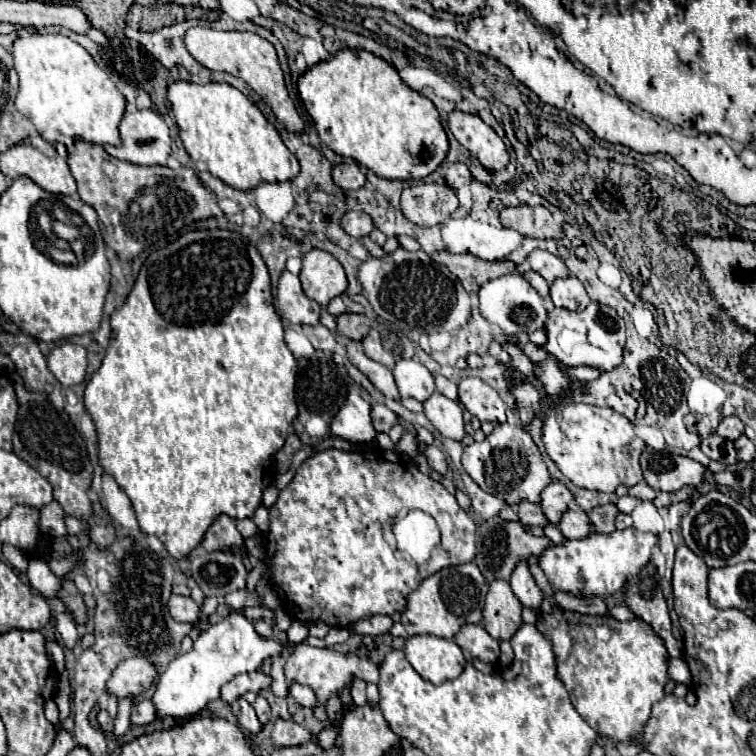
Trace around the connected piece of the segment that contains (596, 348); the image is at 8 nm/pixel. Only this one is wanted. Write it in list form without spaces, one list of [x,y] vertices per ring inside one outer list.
[[[590,303],[584,311],[568,311],[568,309],[552,309],[546,321],[546,353],[554,355],[562,365],[580,367],[588,365],[598,371],[612,371],[622,365],[622,351],[626,345],[626,327],[624,319],[608,305]]]

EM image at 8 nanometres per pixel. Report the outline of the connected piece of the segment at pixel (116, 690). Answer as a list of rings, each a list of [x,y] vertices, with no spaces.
[[[130,657],[118,665],[116,673],[112,673],[108,681],[108,693],[116,695],[118,699],[128,695],[136,697],[152,687],[156,677],[158,667],[154,661],[150,661],[148,657]]]

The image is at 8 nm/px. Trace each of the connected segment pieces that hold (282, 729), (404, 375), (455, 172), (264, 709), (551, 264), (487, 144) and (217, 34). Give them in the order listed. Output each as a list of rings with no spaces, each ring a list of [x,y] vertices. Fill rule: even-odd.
[[[278,719],[274,723],[274,731],[272,731],[272,743],[276,749],[282,747],[298,747],[304,745],[312,739],[312,735],[298,723],[294,721],[286,721],[286,719]]]
[[[414,357],[414,359],[400,359],[394,369],[394,379],[400,389],[402,397],[414,397],[418,401],[426,401],[434,391],[434,377],[432,373]]]
[[[452,163],[452,165],[446,165],[446,175],[444,177],[446,177],[446,185],[448,187],[458,189],[458,187],[470,183],[472,173],[464,163]]]
[[[258,695],[252,705],[254,705],[256,715],[258,715],[258,719],[262,721],[262,725],[266,725],[266,723],[270,721],[270,705],[268,705],[268,701],[266,701],[262,695]]]
[[[534,249],[528,257],[532,269],[536,273],[540,273],[548,283],[552,283],[558,277],[568,277],[568,267],[552,253],[542,251],[542,249]]]
[[[452,111],[448,117],[448,127],[458,143],[464,145],[486,169],[498,171],[508,165],[508,151],[504,141],[478,115]]]
[[[192,27],[186,31],[184,43],[186,43],[188,53],[200,65],[204,65],[212,71],[226,71],[226,73],[246,81],[272,109],[276,119],[286,125],[288,131],[300,133],[304,129],[304,123],[302,123],[292,99],[288,97],[284,73],[280,69],[276,49],[270,41],[262,39],[256,33],[248,33],[248,31],[216,31],[216,29],[208,29],[208,27]]]

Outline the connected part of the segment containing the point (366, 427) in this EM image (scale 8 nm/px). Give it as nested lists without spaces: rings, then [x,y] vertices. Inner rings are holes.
[[[356,383],[350,385],[344,405],[336,413],[330,425],[332,437],[342,437],[352,443],[368,443],[376,437],[376,429],[370,419],[370,401],[364,395],[364,389]]]

